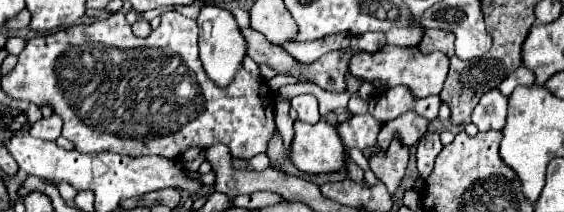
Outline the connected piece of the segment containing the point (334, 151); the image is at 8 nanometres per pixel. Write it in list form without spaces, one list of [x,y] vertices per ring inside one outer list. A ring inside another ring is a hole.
[[[295,120],[295,136],[291,142],[291,164],[309,174],[337,172],[345,166],[343,142],[335,126],[319,120],[317,124],[305,124]]]

